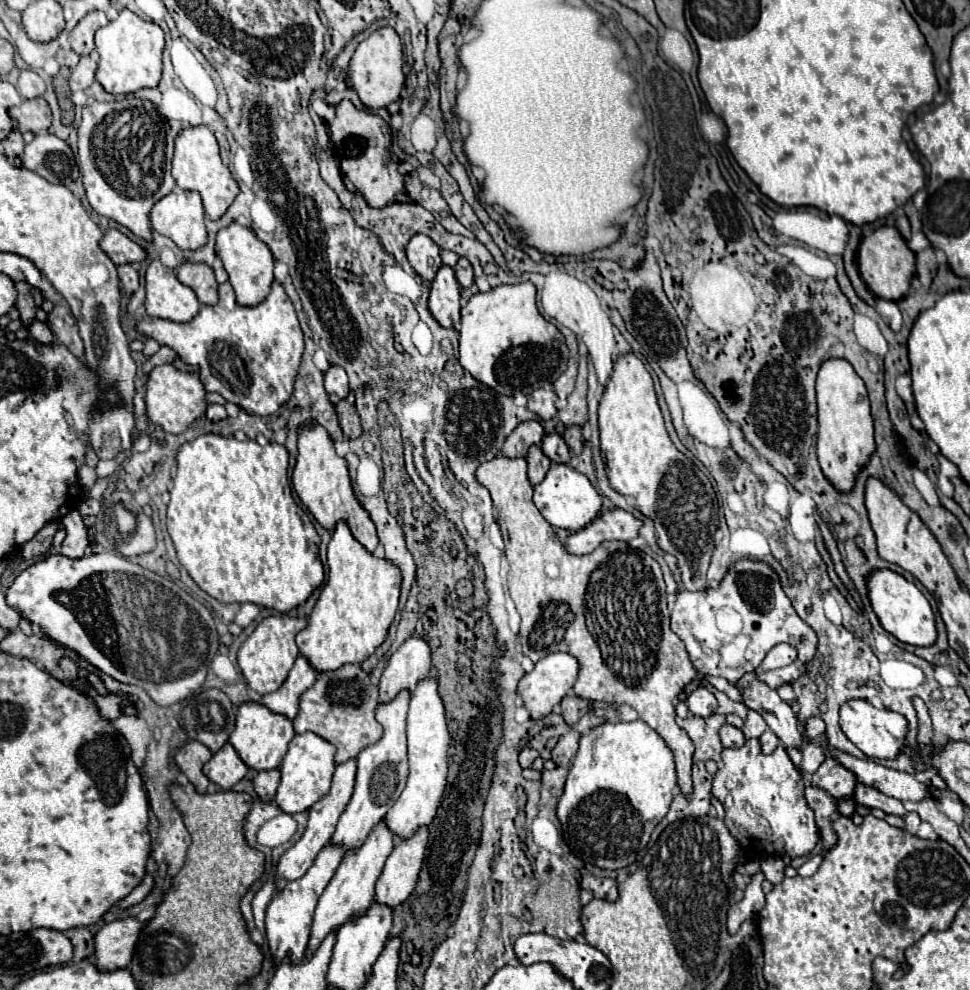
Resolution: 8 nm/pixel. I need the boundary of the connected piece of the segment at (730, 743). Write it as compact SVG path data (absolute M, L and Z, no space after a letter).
M727 723L721 727L719 735L721 735L723 747L743 747L743 743L745 743L743 731L737 729L737 727L731 727L731 725L727 725Z

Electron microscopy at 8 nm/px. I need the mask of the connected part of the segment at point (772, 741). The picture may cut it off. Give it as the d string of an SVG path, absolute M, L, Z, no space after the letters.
M767 729L767 731L759 737L759 743L761 743L761 751L763 751L765 755L769 755L769 753L775 751L775 747L777 747L781 741L779 741L779 737L777 737L771 729Z

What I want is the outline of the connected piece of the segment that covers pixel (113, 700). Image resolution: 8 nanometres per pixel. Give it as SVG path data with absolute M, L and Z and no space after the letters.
M86 681L87 691L92 696L99 708L100 714L107 719L116 719L121 715L120 706L121 703L125 704L125 697L119 697L116 695L99 695L94 687Z

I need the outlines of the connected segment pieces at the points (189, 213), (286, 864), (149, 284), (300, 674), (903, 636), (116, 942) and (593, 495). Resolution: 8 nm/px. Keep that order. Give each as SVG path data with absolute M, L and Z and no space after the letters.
M175 189L167 197L163 197L151 209L151 227L157 233L169 237L179 249L201 249L207 243L207 231L205 231L205 213L199 193Z
M349 759L347 763L337 765L329 793L323 795L309 809L309 823L307 823L307 829L305 829L303 837L291 849L287 849L281 855L281 859L277 863L277 873L275 873L275 883L277 885L283 885L283 881L295 881L295 879L299 879L299 877L303 877L307 873L307 869L313 865L317 853L327 845L327 839L331 839L331 831L335 831L335 823L339 821L339 815L343 813L343 809L347 807L347 803L351 799L353 785L355 785L355 759Z
M157 259L149 263L145 289L145 311L149 317L185 323L191 321L201 307L195 293L187 285L179 283L175 273L163 267Z
M299 655L281 689L277 689L271 695L263 695L259 705L293 721L299 711L299 697L315 683L315 677L315 669L307 663L307 659L303 659L303 655Z
M875 569L865 577L867 585L867 597L871 601L871 607L881 623L881 627L897 637L901 643L911 643L911 645L921 645L927 647L935 643L937 631L935 631L935 619L929 601L925 595L905 577L891 569Z
M133 917L107 923L93 937L93 963L99 971L117 971L131 963L133 947L137 935L141 931L141 923Z
M555 463L547 471L545 479L539 485L535 485L533 503L549 525L569 529L569 531L579 531L599 515L601 495L597 493L597 489L589 483L589 479L583 473L575 471L569 465Z

